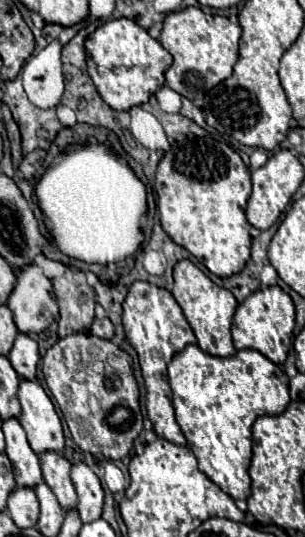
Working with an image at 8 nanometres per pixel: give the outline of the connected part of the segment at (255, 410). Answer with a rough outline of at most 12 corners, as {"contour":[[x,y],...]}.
{"contour":[[187,345],[169,363],[177,423],[233,499],[251,489],[251,425],[289,405],[255,349]]}

